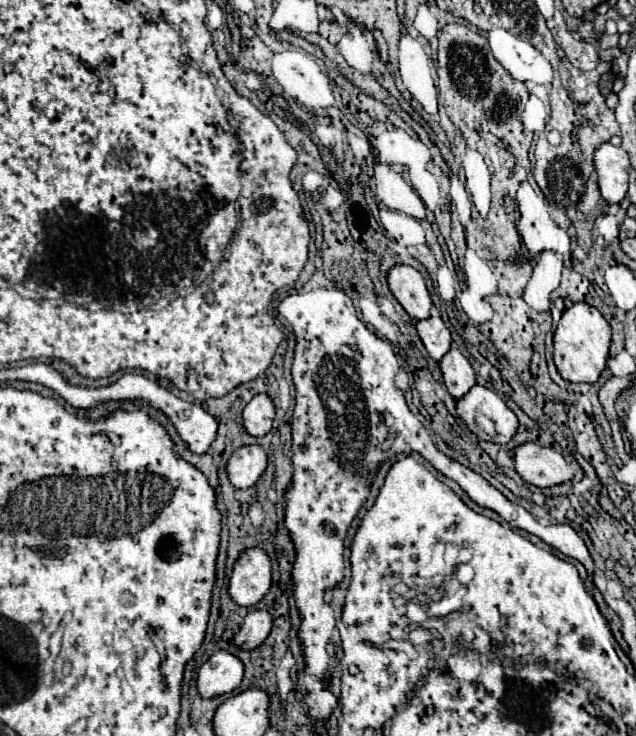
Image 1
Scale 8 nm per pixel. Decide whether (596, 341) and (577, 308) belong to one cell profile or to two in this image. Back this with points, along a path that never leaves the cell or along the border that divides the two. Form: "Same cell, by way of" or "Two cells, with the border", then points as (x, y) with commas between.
Same cell, by way of (592, 325)

